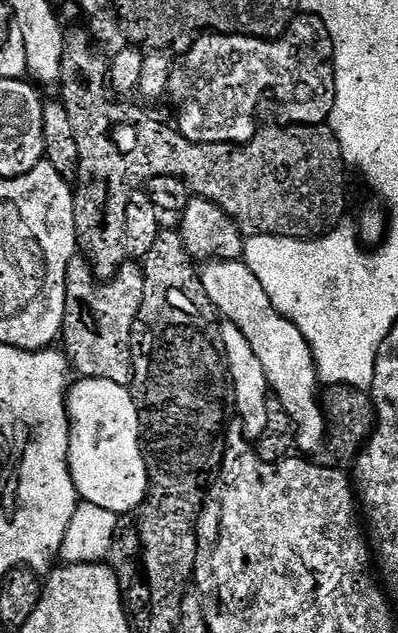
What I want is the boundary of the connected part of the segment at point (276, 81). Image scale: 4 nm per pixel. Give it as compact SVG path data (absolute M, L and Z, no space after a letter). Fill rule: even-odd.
M301 17L296 21L295 24L288 26L286 30L282 32L278 37L272 39L271 44L268 46L264 46L263 43L255 43L255 42L248 42L245 39L242 40L235 40L235 39L210 39L210 40L203 40L203 42L198 41L197 39L192 42L191 48L188 49L187 52L183 55L183 60L176 62L174 66L171 68L171 80L170 80L170 88L169 88L169 99L172 99L173 102L175 102L175 107L177 110L179 110L179 124L177 124L177 130L180 135L183 135L185 138L187 138L189 141L193 141L194 143L233 143L236 145L242 145L245 143L250 142L252 136L255 132L255 107L259 106L267 106L267 107L273 107L275 109L275 115L277 118L276 120L282 121L284 124L287 125L319 125L324 122L330 116L331 113L331 100L333 98L333 79L332 76L329 74L329 67L327 64L327 67L325 64L323 64L323 55L321 52L319 52L319 39L317 36L315 36L315 31L313 28L310 27L309 24L306 23L308 20L306 18Z

